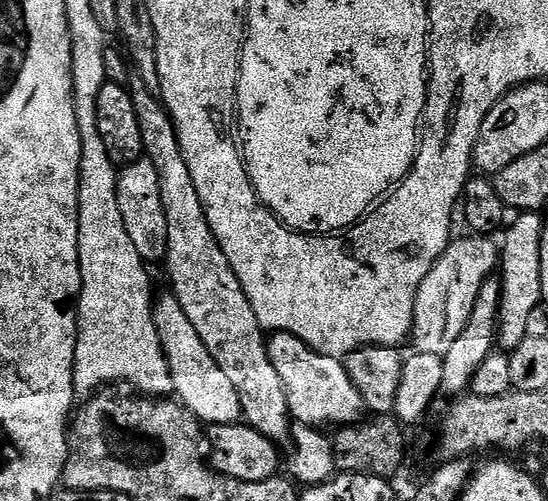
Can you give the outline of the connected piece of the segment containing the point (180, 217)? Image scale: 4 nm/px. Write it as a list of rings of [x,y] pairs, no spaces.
[[[141,77],[132,78],[131,92],[139,131],[143,131],[144,156],[155,163],[155,171],[159,171],[159,195],[167,215],[167,251],[163,265],[169,268],[169,281],[173,284],[170,285],[171,292],[179,299],[183,311],[187,311],[187,319],[191,319],[195,331],[199,331],[203,347],[211,351],[211,359],[223,367],[228,381],[235,386],[235,391],[239,391],[244,420],[255,431],[267,435],[267,439],[288,442],[291,418],[283,379],[279,379],[279,371],[275,371],[269,357],[267,337],[259,319],[255,319],[255,311],[207,223],[199,191],[195,191],[191,171],[187,171],[187,159],[183,159],[169,110]]]

